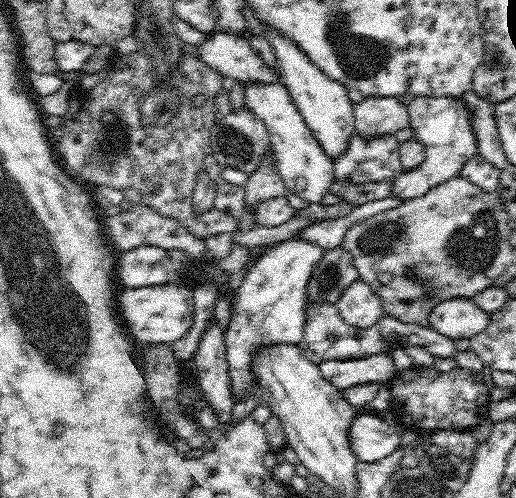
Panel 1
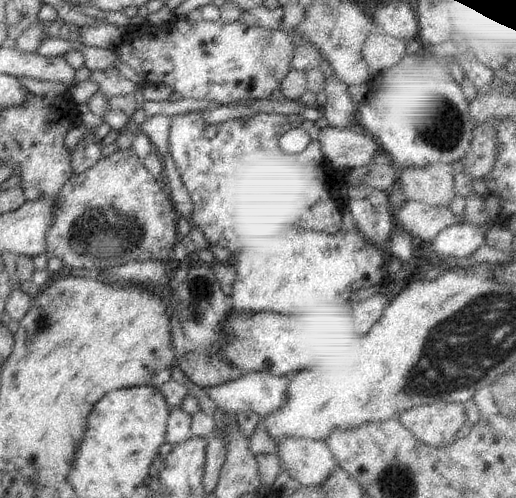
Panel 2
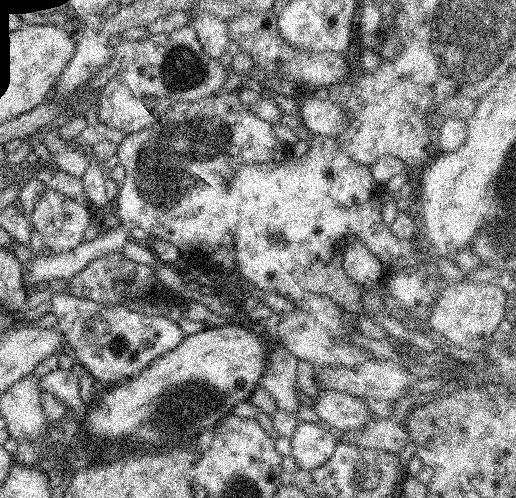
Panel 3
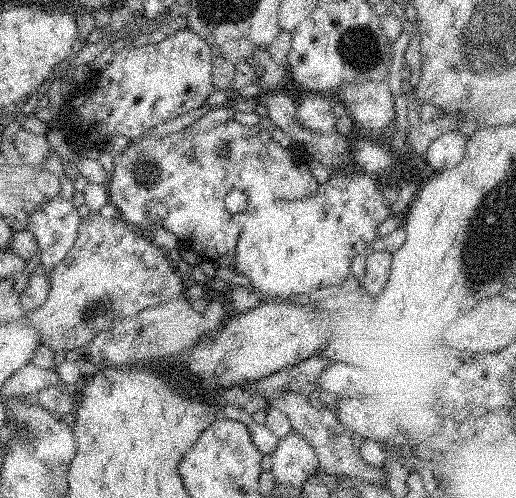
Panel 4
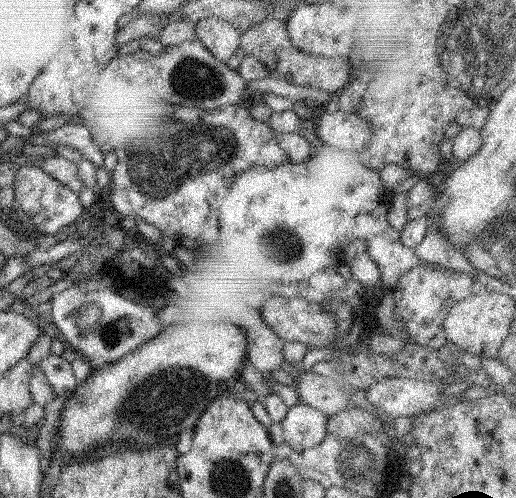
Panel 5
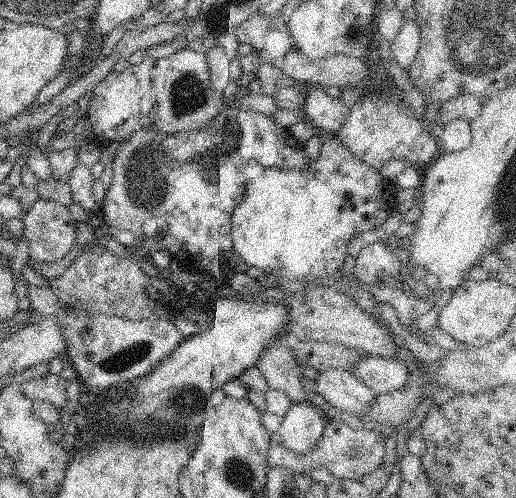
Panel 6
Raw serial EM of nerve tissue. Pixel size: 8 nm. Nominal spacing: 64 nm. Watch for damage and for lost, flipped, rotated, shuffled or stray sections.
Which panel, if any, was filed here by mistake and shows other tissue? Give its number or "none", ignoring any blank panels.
1

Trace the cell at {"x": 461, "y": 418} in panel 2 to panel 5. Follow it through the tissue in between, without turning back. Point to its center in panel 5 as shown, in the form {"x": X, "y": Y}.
{"x": 479, "y": 325}

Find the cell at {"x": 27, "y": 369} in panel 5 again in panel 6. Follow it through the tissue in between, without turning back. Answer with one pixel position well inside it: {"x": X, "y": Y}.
{"x": 42, "y": 464}

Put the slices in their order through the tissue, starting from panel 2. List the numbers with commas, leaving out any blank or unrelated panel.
2, 4, 6, 3, 5

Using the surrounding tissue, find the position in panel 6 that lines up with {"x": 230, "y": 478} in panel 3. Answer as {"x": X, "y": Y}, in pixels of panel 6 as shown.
{"x": 222, "y": 453}

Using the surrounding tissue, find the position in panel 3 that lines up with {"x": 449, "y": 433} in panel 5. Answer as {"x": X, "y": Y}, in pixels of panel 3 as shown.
{"x": 440, "y": 422}

